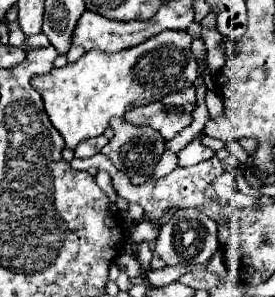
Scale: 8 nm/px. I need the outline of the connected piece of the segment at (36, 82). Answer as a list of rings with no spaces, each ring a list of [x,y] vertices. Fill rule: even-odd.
[[[165,31],[113,55],[89,51],[77,63],[67,63],[47,75],[35,75],[31,85],[41,93],[45,111],[65,139],[65,145],[75,149],[81,141],[103,135],[109,121],[113,117],[125,117],[131,107],[149,105],[169,93],[193,87],[197,61],[191,57],[191,41],[193,37],[187,31]]]

